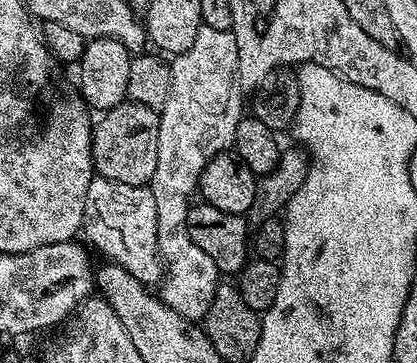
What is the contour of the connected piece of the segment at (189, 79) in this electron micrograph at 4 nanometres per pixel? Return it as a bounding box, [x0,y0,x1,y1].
[148,26,244,320]

